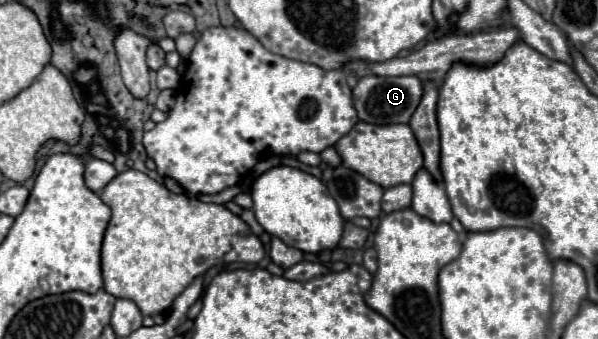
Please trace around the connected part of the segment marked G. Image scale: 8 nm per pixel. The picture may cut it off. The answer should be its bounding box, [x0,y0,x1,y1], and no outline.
[353,76,425,126]

